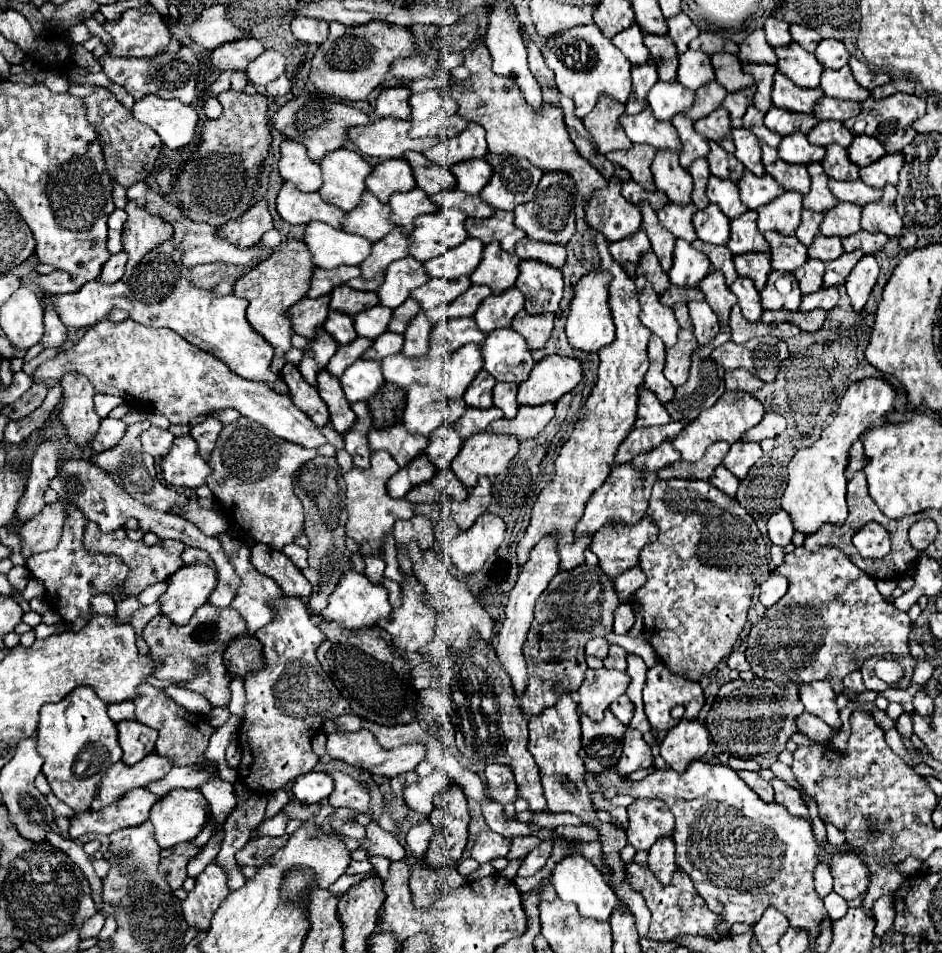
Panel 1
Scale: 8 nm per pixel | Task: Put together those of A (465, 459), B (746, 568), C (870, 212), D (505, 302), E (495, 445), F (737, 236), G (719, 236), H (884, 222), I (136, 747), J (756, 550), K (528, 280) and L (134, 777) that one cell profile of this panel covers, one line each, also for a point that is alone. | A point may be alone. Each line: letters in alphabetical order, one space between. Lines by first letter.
A E
B J
C H
D
F
G
I
K
L

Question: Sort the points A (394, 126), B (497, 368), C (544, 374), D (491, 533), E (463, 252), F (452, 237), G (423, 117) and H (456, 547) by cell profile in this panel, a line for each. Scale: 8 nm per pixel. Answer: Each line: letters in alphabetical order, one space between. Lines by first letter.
A
B
C
D H
E
F
G

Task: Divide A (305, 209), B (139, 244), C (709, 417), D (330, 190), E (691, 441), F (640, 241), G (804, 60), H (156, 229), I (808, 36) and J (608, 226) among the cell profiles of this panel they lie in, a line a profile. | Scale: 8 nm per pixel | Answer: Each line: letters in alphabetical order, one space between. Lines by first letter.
A
B H
C E
D
F
G
I
J

